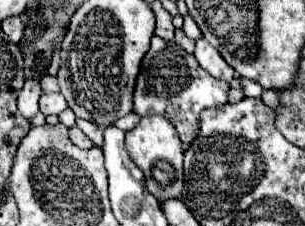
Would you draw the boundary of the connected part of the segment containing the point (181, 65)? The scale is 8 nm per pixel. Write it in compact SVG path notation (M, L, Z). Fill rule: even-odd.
M159 37L151 39L151 49L147 51L147 55L143 57L141 63L141 73L137 77L137 87L135 87L135 95L133 95L133 111L139 113L141 117L145 115L165 115L175 129L179 131L179 137L183 143L191 143L199 131L199 113L205 107L217 107L217 105L225 105L227 103L227 93L229 93L229 85L221 79L211 77L195 59L195 55L189 55L187 51L183 51L175 41L167 43Z

